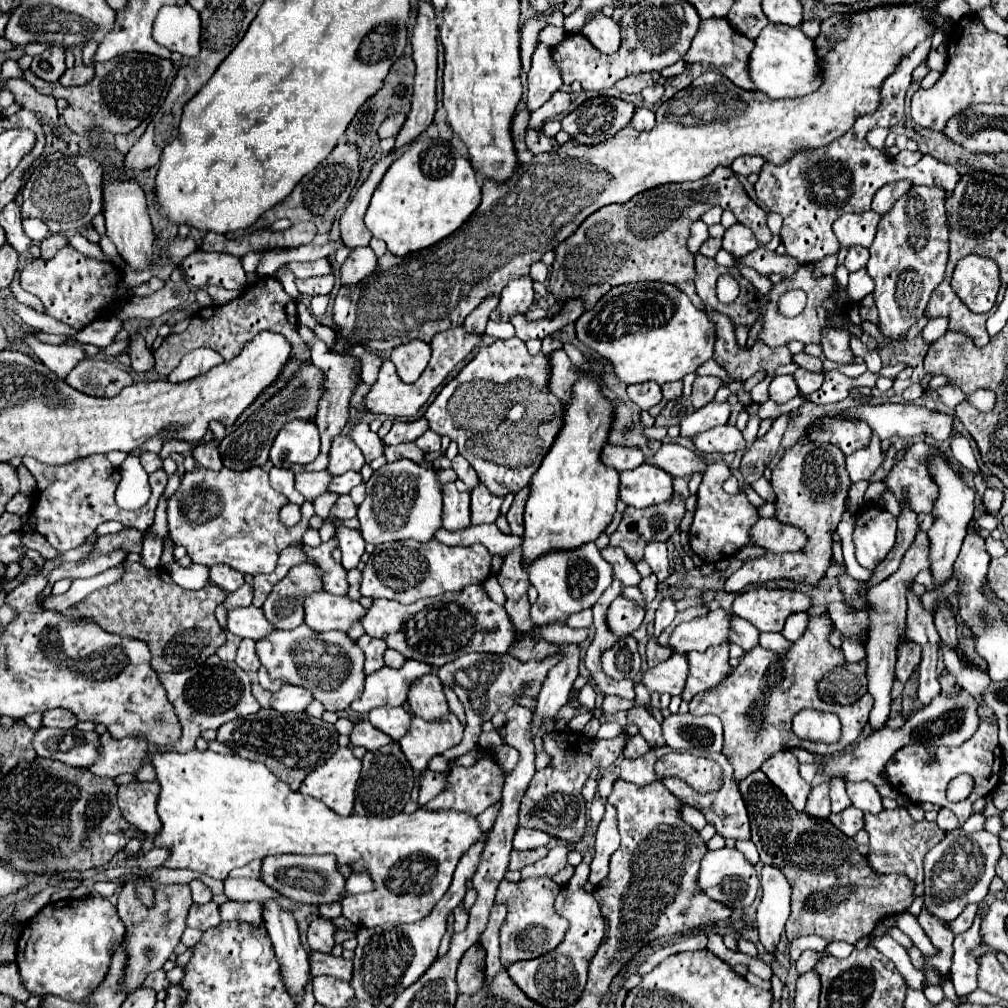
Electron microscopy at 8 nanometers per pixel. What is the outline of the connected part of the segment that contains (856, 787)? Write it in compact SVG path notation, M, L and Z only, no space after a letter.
M861 781L861 783L847 783L847 795L851 799L851 803L871 815L877 815L883 807L881 807L881 797L875 789L873 783Z

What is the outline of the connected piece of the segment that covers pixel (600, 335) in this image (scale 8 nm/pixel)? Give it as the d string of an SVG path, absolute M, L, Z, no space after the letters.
M629 283L619 285L605 293L593 309L585 311L575 321L575 333L577 339L589 347L593 353L601 355L603 361L607 361L613 367L613 373L619 381L627 385L655 381L659 385L681 381L687 373L695 373L695 369L711 359L713 345L715 345L715 327L707 319L705 311L699 311L693 307L689 297L681 293L677 287L667 283Z

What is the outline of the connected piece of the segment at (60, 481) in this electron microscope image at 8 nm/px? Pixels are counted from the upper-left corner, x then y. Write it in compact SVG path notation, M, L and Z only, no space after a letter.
M91 455L63 467L51 467L31 457L23 457L23 465L37 479L37 499L33 501L31 509L31 515L35 517L35 531L41 533L59 551L69 551L83 545L85 539L93 535L103 521L119 521L127 527L147 531L153 523L157 501L167 485L167 475L163 469L151 473L151 497L147 505L137 511L125 511L115 503L115 489L121 475L105 455Z

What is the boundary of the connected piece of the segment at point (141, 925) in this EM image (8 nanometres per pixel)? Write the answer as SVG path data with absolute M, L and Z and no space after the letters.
M133 881L125 883L121 893L119 893L119 901L117 901L117 911L121 921L127 925L127 973L125 973L125 985L129 987L129 991L135 991L141 987L141 983L145 981L147 973L157 971L163 967L163 963L169 959L169 955L173 953L175 945L179 943L183 929L185 929L185 917L189 913L189 907L193 903L191 899L191 889L189 885L159 885L153 883L155 889L155 907L147 909L137 901L135 895L135 885Z

